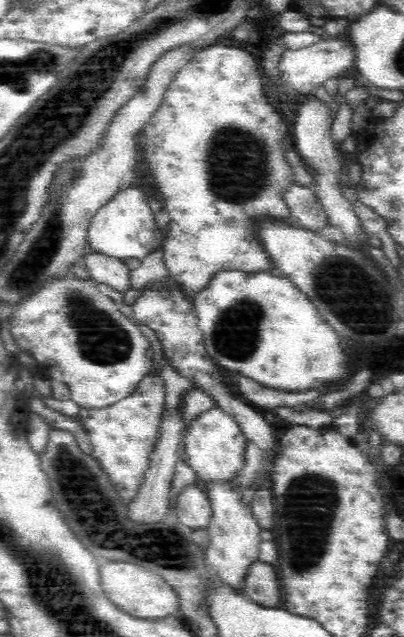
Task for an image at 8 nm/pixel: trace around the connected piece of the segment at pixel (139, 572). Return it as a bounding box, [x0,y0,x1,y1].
[100,561,178,621]

